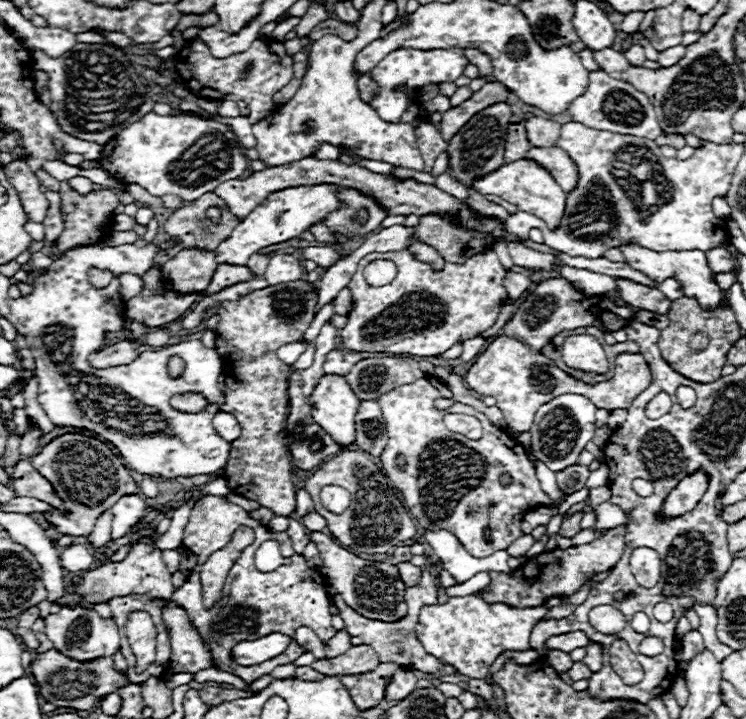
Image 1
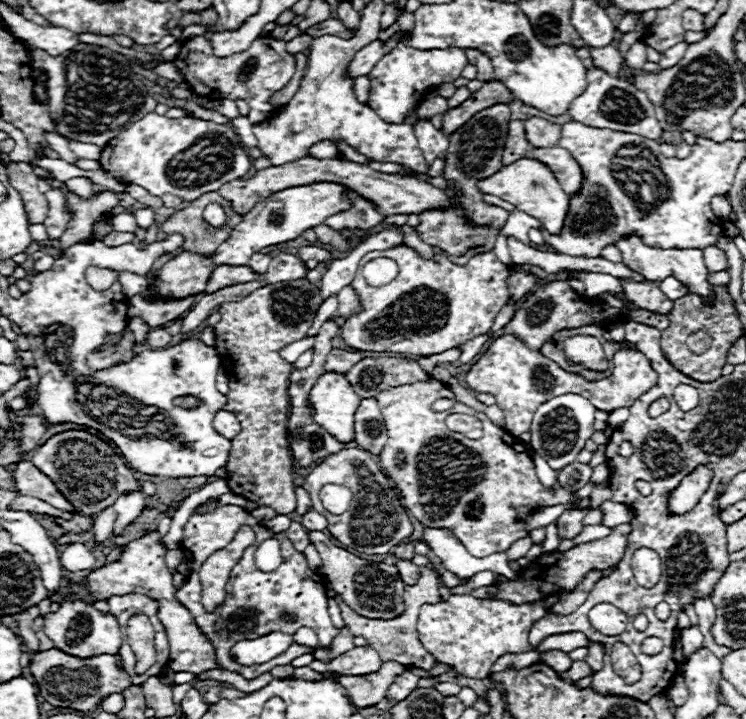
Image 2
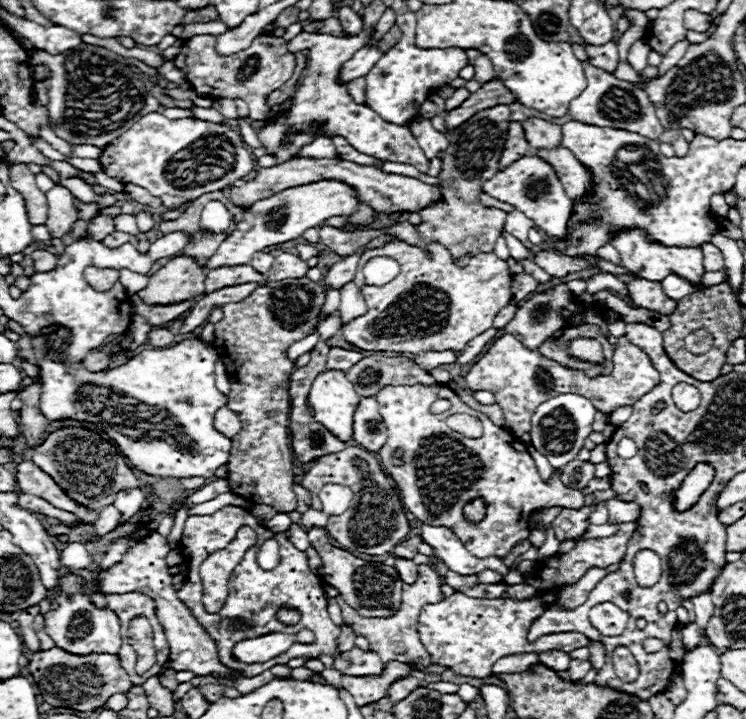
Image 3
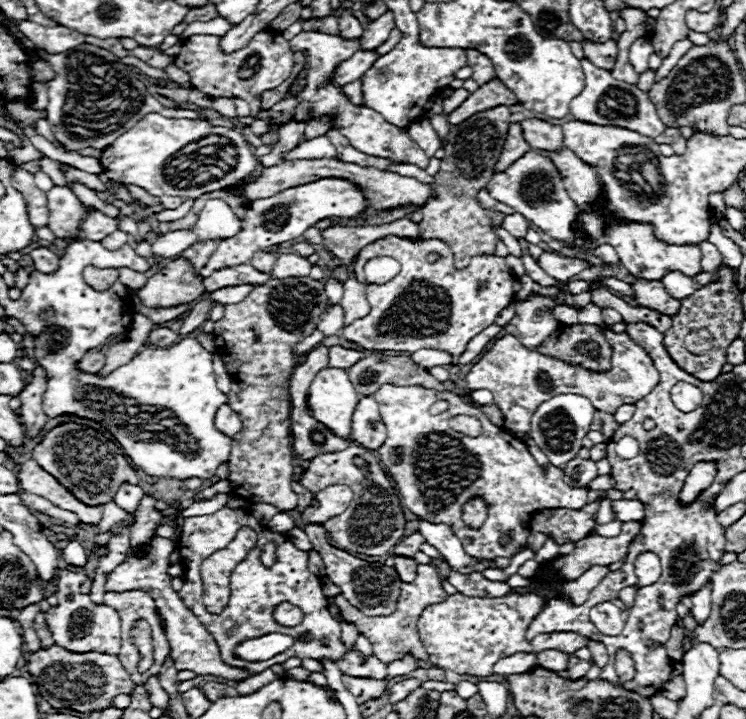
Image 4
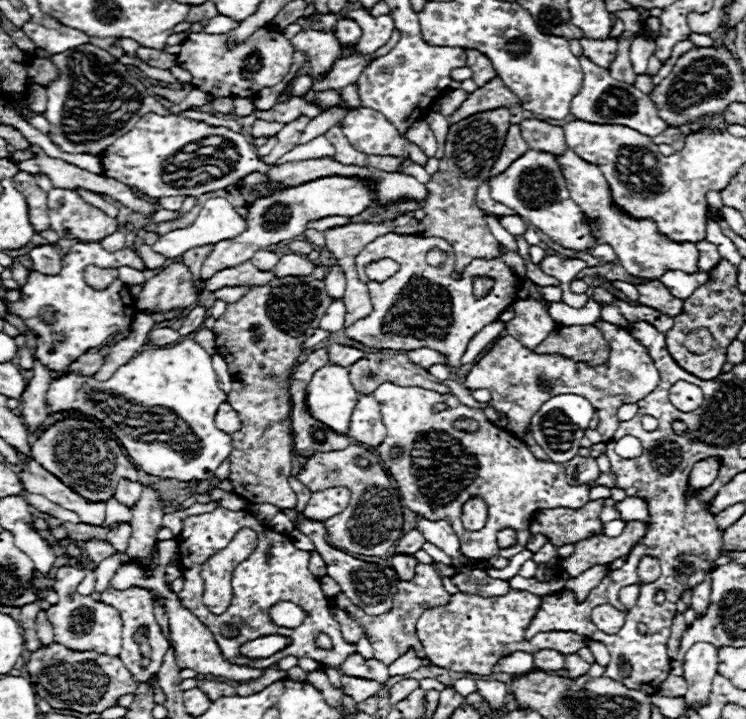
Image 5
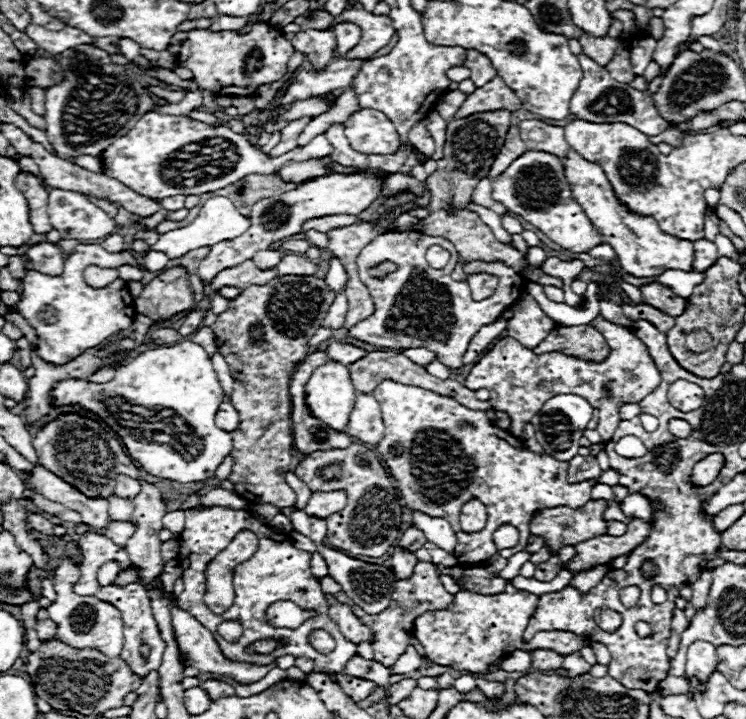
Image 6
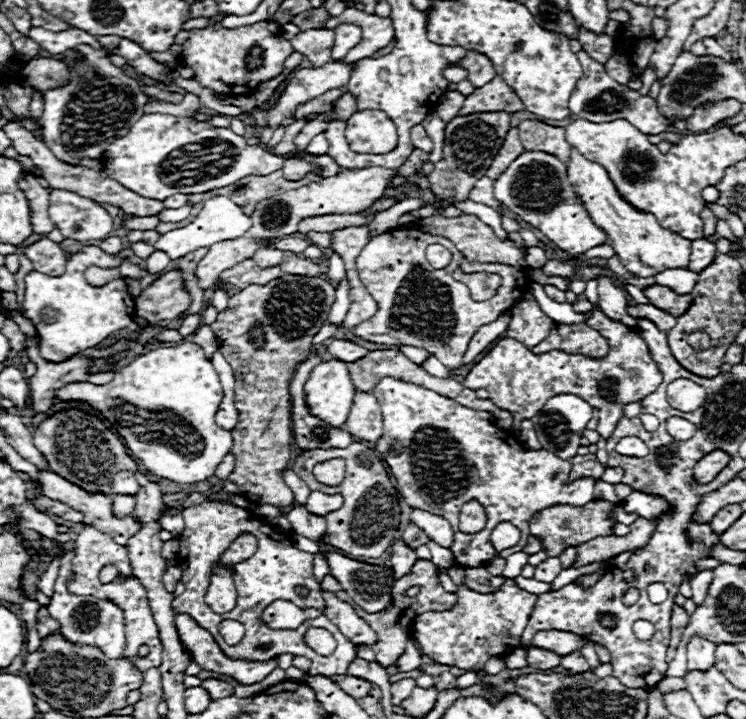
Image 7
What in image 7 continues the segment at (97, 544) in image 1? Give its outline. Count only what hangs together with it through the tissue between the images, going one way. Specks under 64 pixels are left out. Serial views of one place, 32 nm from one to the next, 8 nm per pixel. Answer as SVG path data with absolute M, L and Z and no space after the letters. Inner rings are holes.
M112 494L112 512L116 512L116 516L128 516L134 510L134 498L132 496L118 496Z

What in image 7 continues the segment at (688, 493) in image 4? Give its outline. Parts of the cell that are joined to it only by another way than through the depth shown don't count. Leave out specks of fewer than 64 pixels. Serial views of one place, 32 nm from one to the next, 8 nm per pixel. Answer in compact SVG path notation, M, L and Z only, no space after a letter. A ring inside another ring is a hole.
M710 452L710 456L704 456L696 468L694 468L694 478L708 484L708 480L714 480L714 476L728 464L728 456L724 452Z

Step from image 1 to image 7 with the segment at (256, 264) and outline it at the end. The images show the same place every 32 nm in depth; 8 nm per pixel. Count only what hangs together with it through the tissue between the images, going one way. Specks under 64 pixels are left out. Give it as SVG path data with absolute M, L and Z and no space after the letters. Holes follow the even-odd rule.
M262 248L256 252L256 256L252 258L260 268L270 268L270 266L278 266L284 260L284 252L274 250L274 248Z

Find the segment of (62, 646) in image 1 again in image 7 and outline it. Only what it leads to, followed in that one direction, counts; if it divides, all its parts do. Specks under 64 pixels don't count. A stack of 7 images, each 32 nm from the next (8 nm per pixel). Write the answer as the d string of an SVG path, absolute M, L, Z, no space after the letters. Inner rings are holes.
M64 554L64 558L62 558L58 578L56 578L56 584L54 584L54 598L48 604L48 612L54 620L60 622L60 634L68 642L80 644L80 646L96 646L108 658L120 658L122 652L124 652L124 646L126 646L124 614L110 600L100 600L96 596L76 596L76 594L68 592L66 582L73 574L72 556L74 554Z

